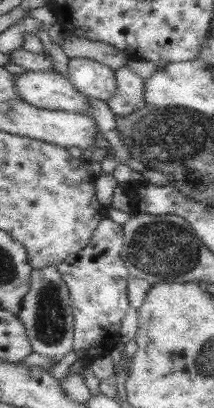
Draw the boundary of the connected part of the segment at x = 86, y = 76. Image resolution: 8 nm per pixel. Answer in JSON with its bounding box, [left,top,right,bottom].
[68,58,118,102]

